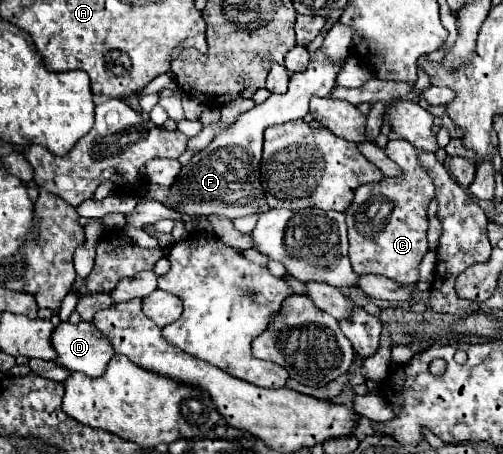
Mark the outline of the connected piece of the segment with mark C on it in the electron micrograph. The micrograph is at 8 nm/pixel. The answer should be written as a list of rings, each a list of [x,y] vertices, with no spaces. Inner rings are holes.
[[[392,139],[386,155],[402,165],[400,177],[386,177],[380,183],[362,185],[346,209],[350,261],[358,275],[384,275],[402,285],[418,283],[418,265],[428,253],[428,203],[434,199],[434,183],[418,161],[418,151],[404,139]]]

